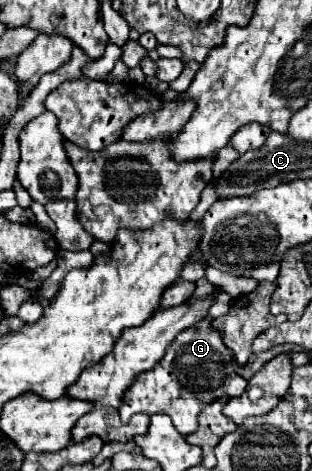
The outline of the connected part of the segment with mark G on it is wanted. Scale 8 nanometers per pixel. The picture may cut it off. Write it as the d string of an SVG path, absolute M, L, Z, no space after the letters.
M201 320L191 328L185 328L181 336L173 340L173 346L165 352L161 362L141 374L133 388L125 392L121 404L121 420L129 420L133 414L167 414L171 416L175 428L187 436L197 430L199 412L213 400L221 396L241 396L247 388L247 380L241 378L233 368L233 352L225 346L221 330L217 330L209 320Z

